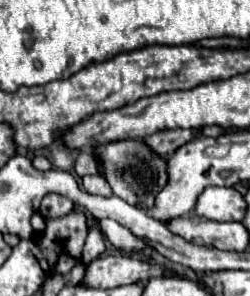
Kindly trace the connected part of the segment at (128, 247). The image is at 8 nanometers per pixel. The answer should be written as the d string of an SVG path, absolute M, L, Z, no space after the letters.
M99 219L99 227L105 233L105 237L111 241L111 245L115 245L117 249L123 249L123 251L141 251L141 249L147 247L141 239L137 239L133 233L129 233L117 221Z

